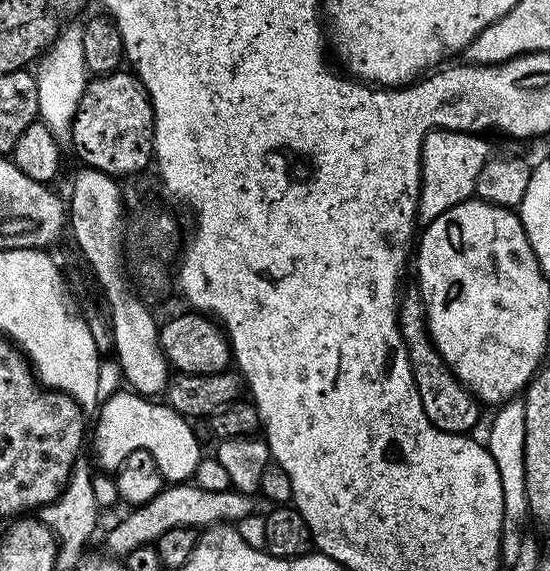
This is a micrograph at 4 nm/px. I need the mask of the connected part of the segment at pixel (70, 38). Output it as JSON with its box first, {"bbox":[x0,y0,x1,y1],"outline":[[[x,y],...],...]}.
{"bbox":[34,24,86,140],"outline":[[[76,24],[65,25],[56,37],[56,43],[40,55],[34,66],[38,84],[38,104],[40,118],[54,132],[54,136],[64,140],[69,137],[72,128],[72,117],[76,114],[78,100],[86,85],[86,71],[82,56],[82,29]]]}

